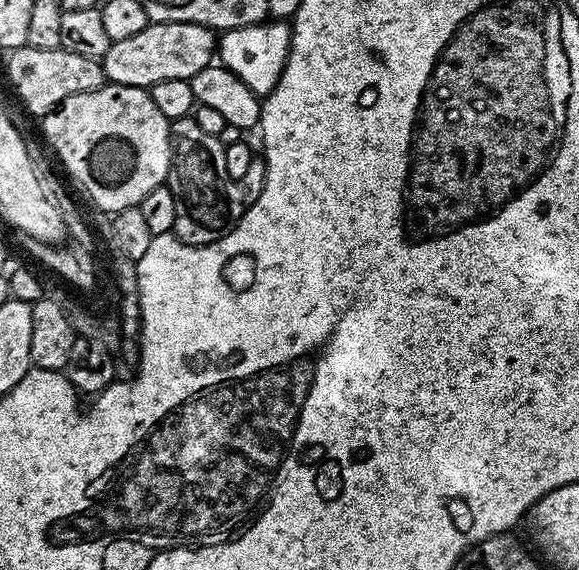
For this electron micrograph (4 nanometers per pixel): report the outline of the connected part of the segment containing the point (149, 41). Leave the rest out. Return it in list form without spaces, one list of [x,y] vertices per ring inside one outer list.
[[[150,23],[140,33],[124,41],[111,43],[108,53],[102,56],[100,62],[110,83],[149,89],[165,79],[190,79],[196,73],[200,73],[200,69],[211,66],[215,55],[216,35],[211,28],[201,27],[195,23]]]

